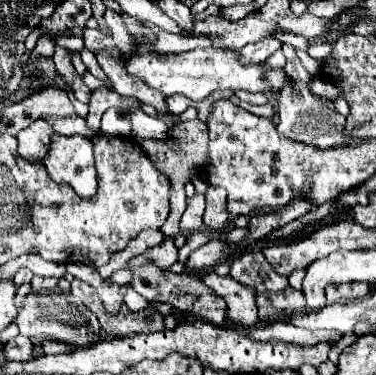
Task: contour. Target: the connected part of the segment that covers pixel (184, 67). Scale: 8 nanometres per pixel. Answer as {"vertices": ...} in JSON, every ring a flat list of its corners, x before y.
{"vertices":[[196,48,182,54,168,54,168,56,130,56,126,62,130,74,142,78,148,86,162,92,164,96,170,94,184,94,190,100,204,100,218,90,246,90,246,92,272,92,278,94,284,86,290,86,290,76,284,74,284,68,268,68,262,72,264,64,242,64,240,52,230,48]]}

